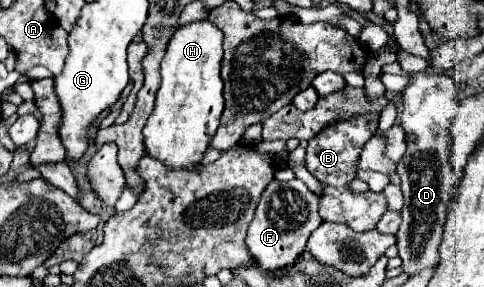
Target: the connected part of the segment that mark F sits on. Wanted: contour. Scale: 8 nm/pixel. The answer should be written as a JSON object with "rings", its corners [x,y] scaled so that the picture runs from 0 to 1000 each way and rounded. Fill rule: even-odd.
{"rings":[[[620,624],[558,631],[529,707],[525,763],[508,812],[508,861],[541,930],[558,944],[583,937],[620,895],[640,812],[661,777],[665,763],[657,756],[657,679],[645,672],[632,638]]]}

